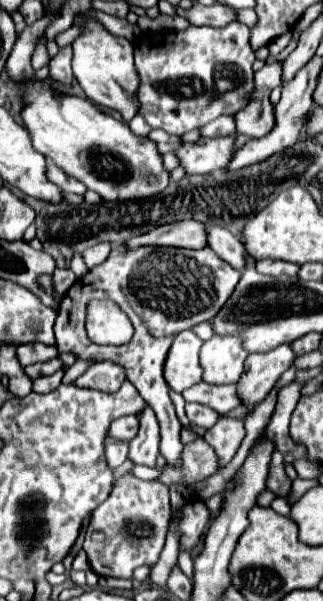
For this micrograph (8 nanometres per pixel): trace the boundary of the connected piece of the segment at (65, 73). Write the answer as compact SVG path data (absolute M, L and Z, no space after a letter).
M68 45L68 47L60 49L56 57L50 59L50 77L58 79L62 83L70 83L70 79L72 79L70 61L72 61L72 47Z

